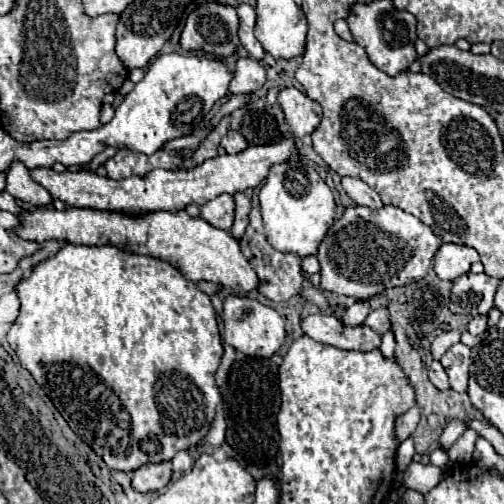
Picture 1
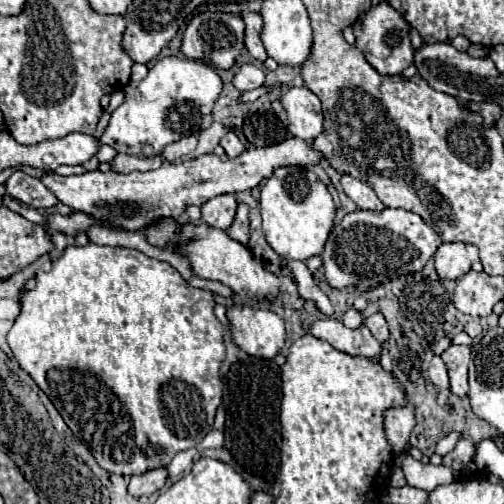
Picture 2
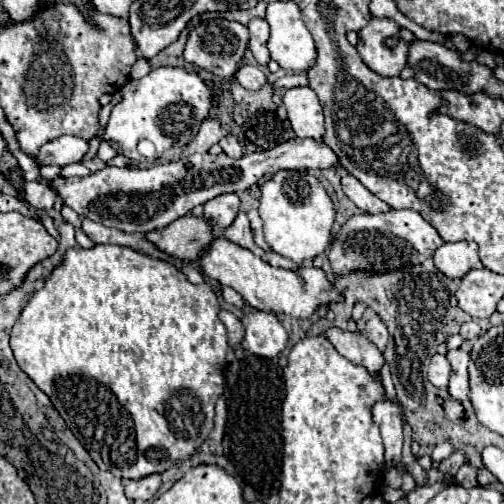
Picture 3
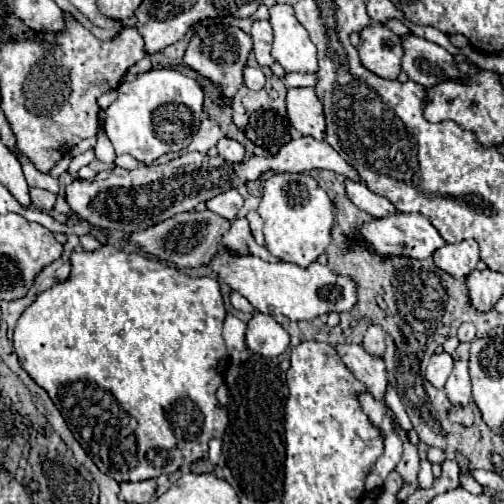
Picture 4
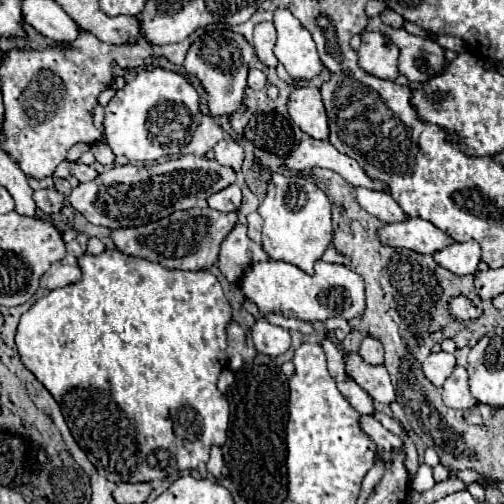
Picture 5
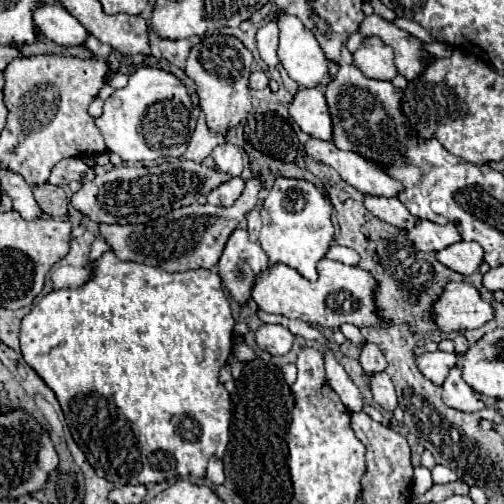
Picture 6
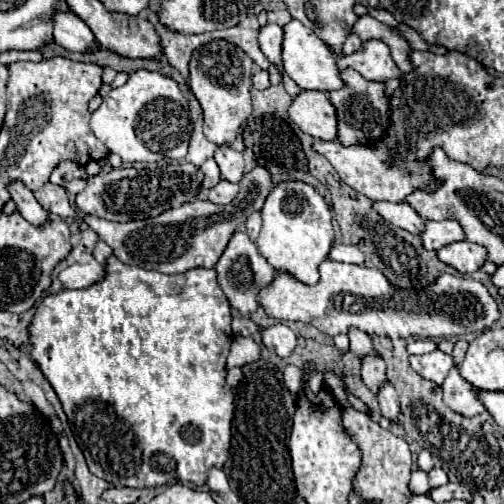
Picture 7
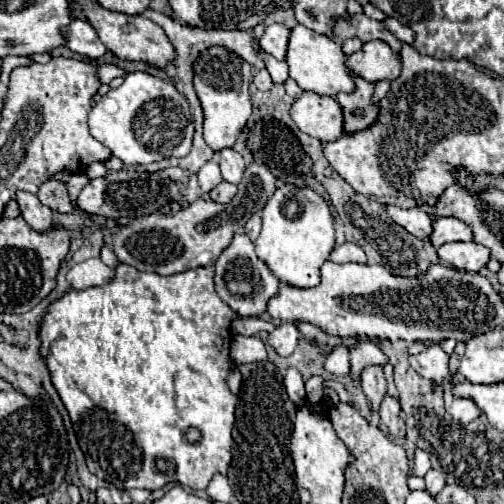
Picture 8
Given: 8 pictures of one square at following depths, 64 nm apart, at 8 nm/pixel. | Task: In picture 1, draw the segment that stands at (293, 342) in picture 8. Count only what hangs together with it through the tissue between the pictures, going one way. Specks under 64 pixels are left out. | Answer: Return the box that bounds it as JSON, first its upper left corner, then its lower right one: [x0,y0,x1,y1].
[222,296,286,358]

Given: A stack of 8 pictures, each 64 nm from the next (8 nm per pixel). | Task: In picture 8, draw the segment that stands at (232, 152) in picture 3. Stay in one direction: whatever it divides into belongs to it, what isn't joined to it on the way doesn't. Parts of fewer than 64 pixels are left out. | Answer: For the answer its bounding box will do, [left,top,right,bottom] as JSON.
[216,148,246,184]

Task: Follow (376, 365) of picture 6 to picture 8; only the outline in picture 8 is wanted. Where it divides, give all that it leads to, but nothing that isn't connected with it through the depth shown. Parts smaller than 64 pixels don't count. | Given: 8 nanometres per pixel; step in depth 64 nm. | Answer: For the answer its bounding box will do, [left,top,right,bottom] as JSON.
[360,366,386,412]

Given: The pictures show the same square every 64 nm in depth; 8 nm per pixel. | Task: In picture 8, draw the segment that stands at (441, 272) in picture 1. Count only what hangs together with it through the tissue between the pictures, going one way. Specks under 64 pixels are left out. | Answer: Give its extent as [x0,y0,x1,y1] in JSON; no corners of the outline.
[438,242,490,272]

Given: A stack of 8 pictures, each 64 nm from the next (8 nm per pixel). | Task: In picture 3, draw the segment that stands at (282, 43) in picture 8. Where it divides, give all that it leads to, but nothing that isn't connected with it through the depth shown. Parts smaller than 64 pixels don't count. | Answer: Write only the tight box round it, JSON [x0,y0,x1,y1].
[248,18,270,64]

